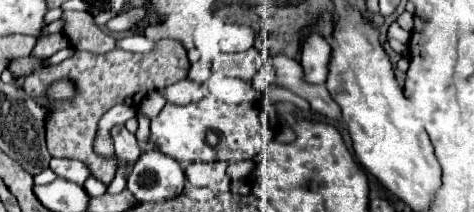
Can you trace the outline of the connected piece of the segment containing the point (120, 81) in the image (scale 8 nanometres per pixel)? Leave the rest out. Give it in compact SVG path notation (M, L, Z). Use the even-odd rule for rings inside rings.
M164 38L156 42L156 48L148 54L140 52L126 52L114 48L102 56L90 52L74 52L74 56L66 58L60 64L46 66L28 76L23 84L25 92L31 96L42 108L48 108L46 116L46 142L48 150L54 158L70 158L80 160L88 166L90 174L98 178L102 184L110 184L116 176L114 160L102 160L92 152L92 140L96 134L96 124L100 116L110 110L114 104L130 104L136 106L150 90L160 86L168 86L186 78L190 62L186 58L186 48L182 42ZM56 80L72 80L76 86L74 98L66 100L52 100L46 96L46 90Z

